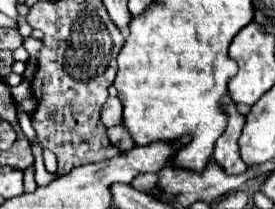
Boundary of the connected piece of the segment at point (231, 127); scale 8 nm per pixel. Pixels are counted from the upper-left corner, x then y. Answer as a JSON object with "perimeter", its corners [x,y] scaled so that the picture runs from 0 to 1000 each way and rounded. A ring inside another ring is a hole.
{"perimeter":[[[825,455],[818,464],[818,522],[833,541],[833,598],[818,617],[818,636],[789,665],[782,684],[782,722],[775,722],[775,751],[789,770],[789,789],[833,828],[833,837],[876,837],[898,818],[898,789],[876,770],[869,751],[869,713],[862,713],[862,665],[876,646],[876,617],[884,617],[884,589],[891,589],[891,560],[862,541],[862,512],[855,493],[840,483],[840,464]]]}

